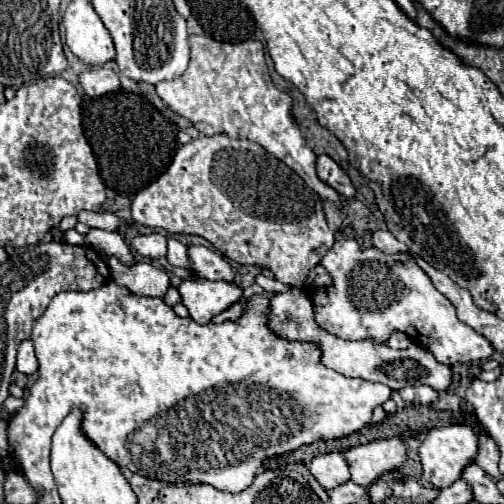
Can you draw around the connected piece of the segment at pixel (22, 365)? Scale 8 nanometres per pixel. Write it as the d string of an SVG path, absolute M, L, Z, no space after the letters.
M31 339L23 341L17 349L17 371L25 375L31 375L37 371L37 357L35 357L35 347Z

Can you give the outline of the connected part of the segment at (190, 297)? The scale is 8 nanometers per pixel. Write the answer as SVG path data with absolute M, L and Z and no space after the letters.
M187 279L179 285L179 295L195 323L209 323L217 313L239 301L243 291L227 281Z

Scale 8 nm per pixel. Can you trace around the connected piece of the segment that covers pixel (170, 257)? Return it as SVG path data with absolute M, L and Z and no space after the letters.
M169 239L167 241L167 247L169 247L169 253L167 253L167 261L175 267L183 267L183 269L189 269L191 271L191 259L189 259L189 251L187 251L187 245L175 241L175 239Z

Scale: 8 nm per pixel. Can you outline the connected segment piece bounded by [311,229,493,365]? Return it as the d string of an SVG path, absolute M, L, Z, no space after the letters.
M351 229L343 231L333 249L323 257L321 265L331 273L333 285L311 293L315 305L315 321L341 339L377 339L387 341L393 331L407 333L413 343L429 349L443 365L485 361L493 347L485 337L469 329L455 315L453 303L433 289L427 273L417 269L405 255L389 257L379 249L361 251Z

